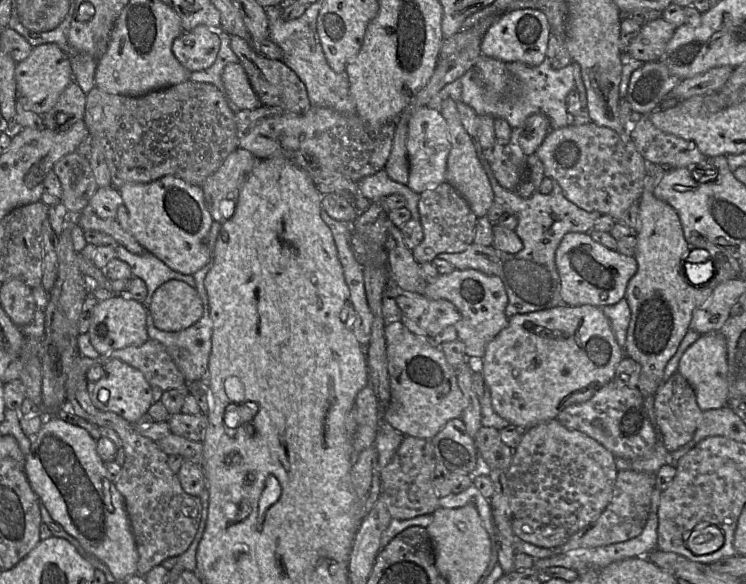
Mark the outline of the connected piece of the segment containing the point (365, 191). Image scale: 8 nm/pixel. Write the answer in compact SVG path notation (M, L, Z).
M382 169L377 173L367 176L358 182L362 195L371 202L382 201L391 194L400 194L406 200L406 207L415 220L420 220L419 200L420 195L411 190L407 185L393 181Z

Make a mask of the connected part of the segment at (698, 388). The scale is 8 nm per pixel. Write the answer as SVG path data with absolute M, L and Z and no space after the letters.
M720 332L701 335L683 353L677 368L677 372L693 388L697 405L702 411L722 408L729 404L727 371L726 340Z

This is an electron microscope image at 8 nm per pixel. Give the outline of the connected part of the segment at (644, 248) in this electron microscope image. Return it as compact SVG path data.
M651 163L647 166L643 192L639 199L638 229L634 231L637 238L634 254L637 271L629 280L625 293L630 309L630 322L624 355L640 365L640 376L636 387L644 398L654 396L658 386L663 383L665 366L690 329L693 311L705 303L715 288L710 287L709 274L692 277L696 284L690 283L684 275L687 263L694 261L705 264L708 259L702 258L689 246L676 211L653 194L666 170L666 167L658 164Z

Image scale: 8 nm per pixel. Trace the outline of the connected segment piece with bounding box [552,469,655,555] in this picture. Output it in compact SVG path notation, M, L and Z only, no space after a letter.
M622 469L617 472L610 502L603 512L585 528L573 534L561 546L552 548L554 555L579 548L594 548L620 543L638 536L648 519L655 474Z

